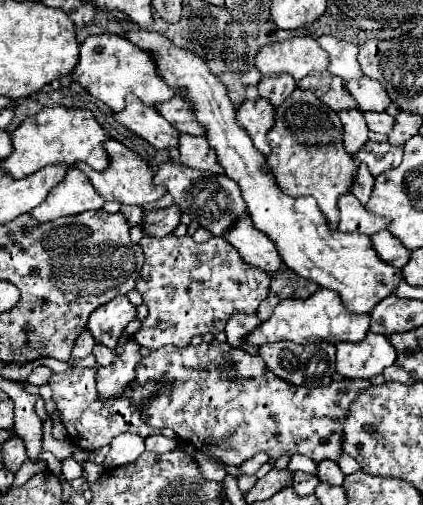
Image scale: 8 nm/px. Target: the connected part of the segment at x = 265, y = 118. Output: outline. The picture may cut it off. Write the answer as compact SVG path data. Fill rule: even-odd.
M265 99L257 101L243 101L237 109L237 121L247 133L251 135L255 147L267 155L269 153L269 143L267 143L267 133L275 125L275 107L269 105Z

